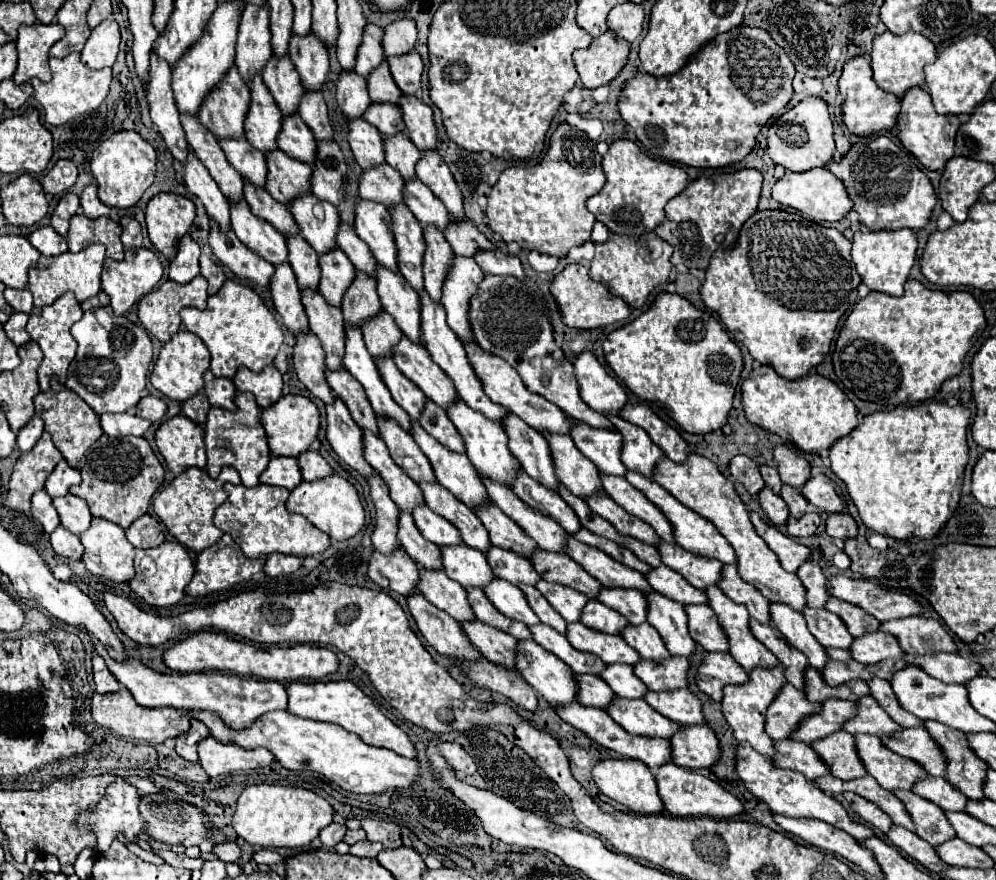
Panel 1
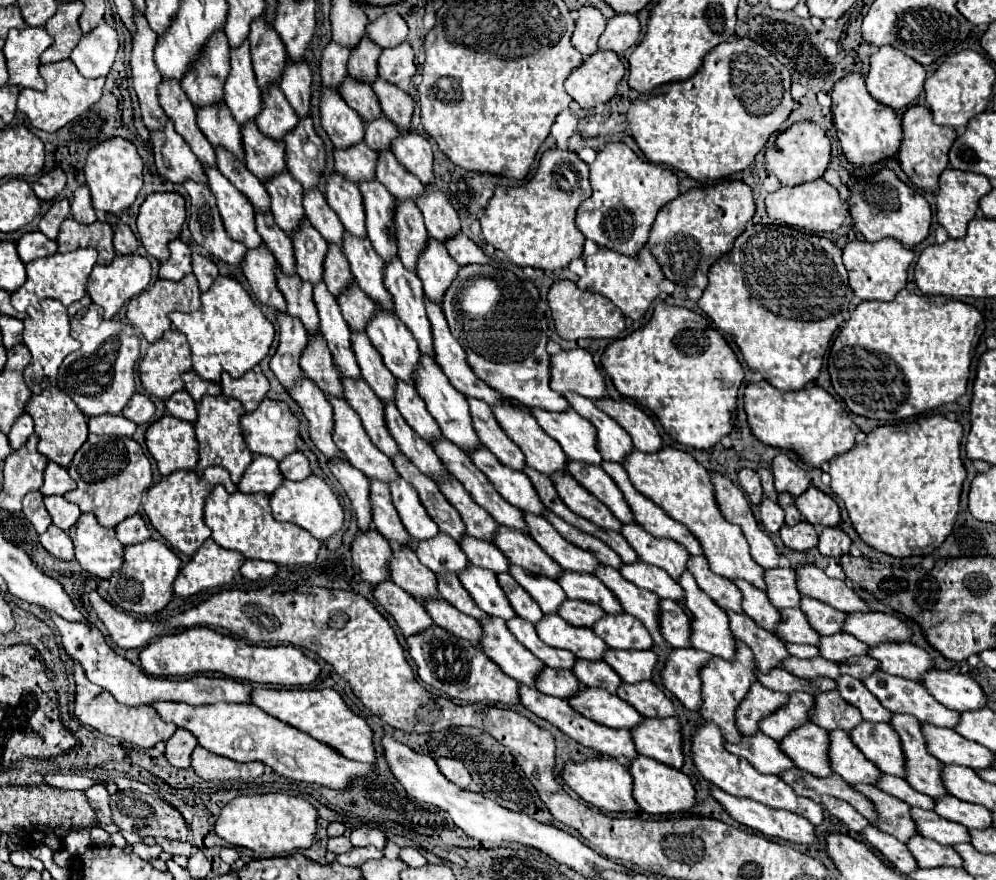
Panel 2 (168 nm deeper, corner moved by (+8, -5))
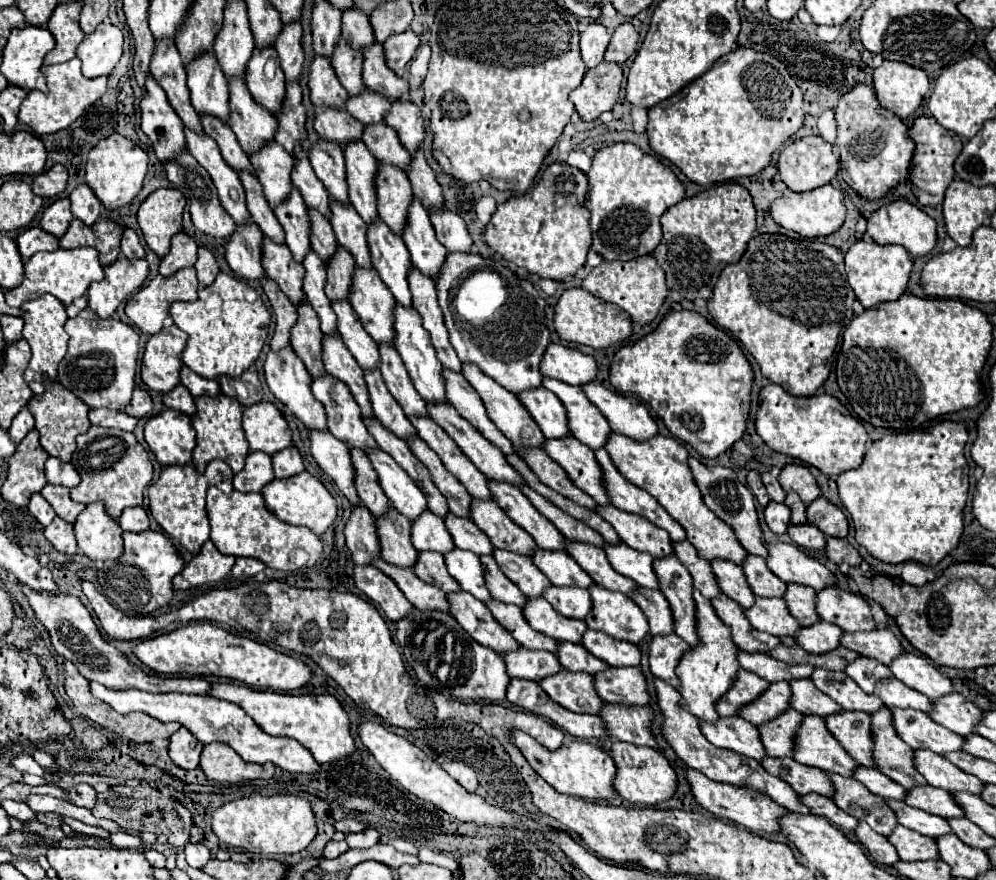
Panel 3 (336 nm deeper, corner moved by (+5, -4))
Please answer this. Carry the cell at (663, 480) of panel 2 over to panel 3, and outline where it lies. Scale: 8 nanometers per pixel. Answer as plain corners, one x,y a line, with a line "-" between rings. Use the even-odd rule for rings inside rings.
612,433
606,443
606,451
608,451
610,459
614,461
616,469
630,483
648,491
684,527
684,531
688,535
686,539
696,547
696,551
700,553
702,559
706,559
706,561
726,559
736,565
744,565
748,551
736,539
734,529
730,529
730,525
726,525
720,517
716,517
704,505
702,493
700,493
698,485
694,483
694,477
692,477
692,471
688,465
688,451
682,441
678,441
674,437
656,435
656,437
652,437
652,441
638,443
630,437
622,437
620,433

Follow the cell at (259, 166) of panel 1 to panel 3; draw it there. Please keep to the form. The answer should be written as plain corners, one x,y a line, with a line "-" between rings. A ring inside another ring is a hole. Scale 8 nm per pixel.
198,57
188,71
188,89
192,105
200,115
210,115
222,123
230,121
230,95
228,81
216,61
216,57

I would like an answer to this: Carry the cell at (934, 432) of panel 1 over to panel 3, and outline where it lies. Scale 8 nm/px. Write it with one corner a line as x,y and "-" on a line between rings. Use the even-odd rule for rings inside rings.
942,419
940,423
928,427
928,429
918,429
918,431
910,431
910,433
890,433
886,437
882,437
880,441
874,441
864,455
864,461
860,467
856,469
848,469
844,473
838,475
836,485
838,485
838,493
840,493
840,501
842,505
848,509
852,521
854,521
854,529
856,529
856,541
866,547
866,551
886,563
904,563
904,561
918,561
922,565
936,565
940,559
944,559
954,545
958,545
958,539
962,535
962,509
966,505
968,499
968,463
964,457
964,445
968,441
968,433
962,425
958,425
956,421
946,421

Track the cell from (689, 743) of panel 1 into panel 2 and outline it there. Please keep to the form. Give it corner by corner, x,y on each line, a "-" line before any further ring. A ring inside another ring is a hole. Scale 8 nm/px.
643,718
643,724
633,726
629,732
639,754
655,758
671,768
683,766
681,730
677,718

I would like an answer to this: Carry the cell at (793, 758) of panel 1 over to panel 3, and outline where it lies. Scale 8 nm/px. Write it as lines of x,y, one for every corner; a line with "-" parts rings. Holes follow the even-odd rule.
734,717
734,721
720,719
718,725
706,725
706,721
700,721
700,729
704,737
716,747
732,749
756,761
762,761
766,757
766,749
762,745
758,727
750,725
742,717

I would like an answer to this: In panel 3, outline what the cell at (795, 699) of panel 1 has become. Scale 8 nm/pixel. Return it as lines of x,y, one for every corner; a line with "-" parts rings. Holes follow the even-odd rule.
742,671
738,681
734,683
734,689
730,689
730,693
726,693
726,697
722,697
722,701
718,703
720,717
738,717
738,711
758,699
768,689
768,685
770,683
756,673

